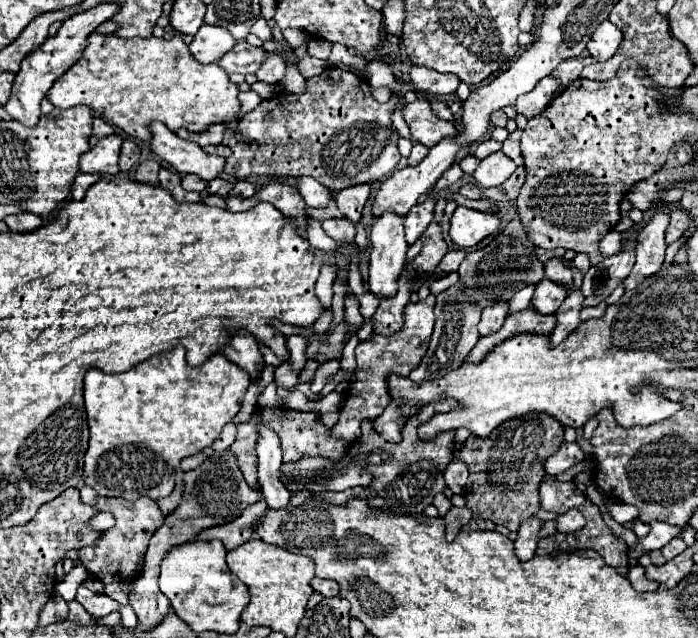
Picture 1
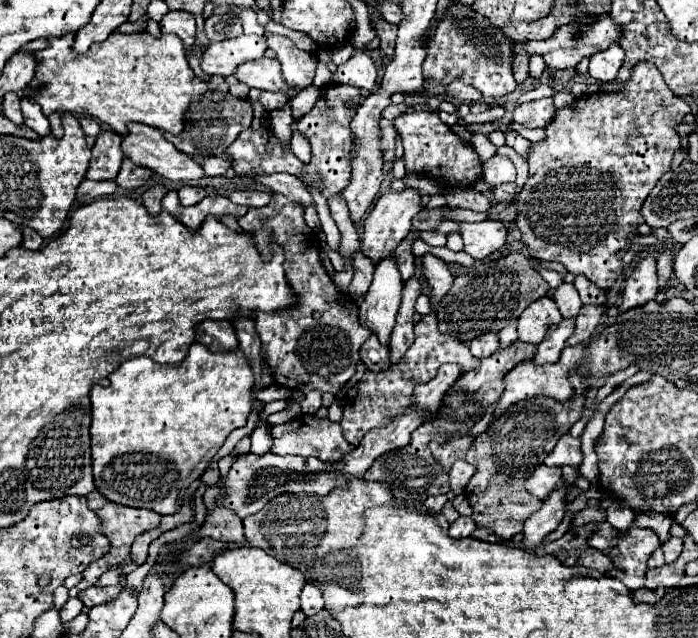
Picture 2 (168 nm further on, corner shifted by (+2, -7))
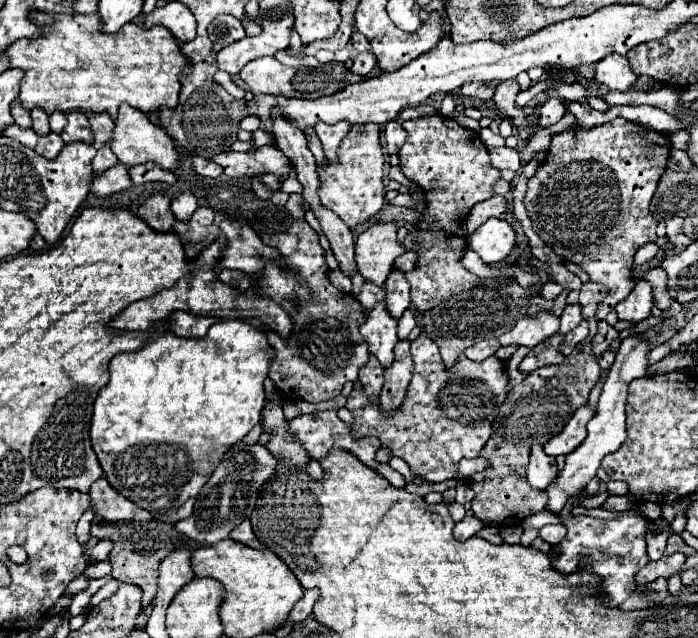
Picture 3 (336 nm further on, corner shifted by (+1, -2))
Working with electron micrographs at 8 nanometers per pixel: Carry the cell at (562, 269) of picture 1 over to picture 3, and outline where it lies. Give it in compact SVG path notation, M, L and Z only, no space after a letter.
M572 304L572 306L566 306L562 316L560 316L560 334L568 334L570 330L574 330L580 322L582 322L582 314L580 314L580 306L578 304Z

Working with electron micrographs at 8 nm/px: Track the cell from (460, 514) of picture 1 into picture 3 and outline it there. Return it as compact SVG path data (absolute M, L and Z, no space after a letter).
M466 516L462 522L458 522L454 526L454 536L458 540L468 540L468 538L476 536L482 528L484 528L484 522L482 520L478 520L476 516Z

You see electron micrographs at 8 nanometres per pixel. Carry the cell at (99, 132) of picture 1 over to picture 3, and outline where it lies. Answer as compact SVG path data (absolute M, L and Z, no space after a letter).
M70 112L68 114L68 124L60 132L60 136L62 136L62 140L66 144L70 144L70 142L86 142L86 144L90 144L92 142L92 132L90 132L90 124L88 124L86 114Z

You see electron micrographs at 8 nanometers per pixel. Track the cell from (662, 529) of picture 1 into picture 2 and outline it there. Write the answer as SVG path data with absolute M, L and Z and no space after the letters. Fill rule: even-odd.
M607 521L599 523L597 533L589 539L591 547L613 557L617 569L623 571L623 583L631 591L643 587L649 555L661 547L655 531L631 525L627 533L617 533ZM621 535L621 539L617 539Z

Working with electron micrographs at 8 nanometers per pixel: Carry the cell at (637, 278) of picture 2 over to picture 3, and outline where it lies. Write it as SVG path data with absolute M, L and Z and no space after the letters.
M638 280L634 290L630 292L630 296L616 306L616 314L618 314L618 320L638 324L638 322L642 322L644 318L650 316L652 306L654 306L652 288L648 286L648 282Z

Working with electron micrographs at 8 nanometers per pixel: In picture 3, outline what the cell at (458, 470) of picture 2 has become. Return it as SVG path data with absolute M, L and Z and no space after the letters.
M474 458L474 460L462 460L458 466L458 474L464 478L470 478L476 472L482 472L488 468L488 462L484 458Z

